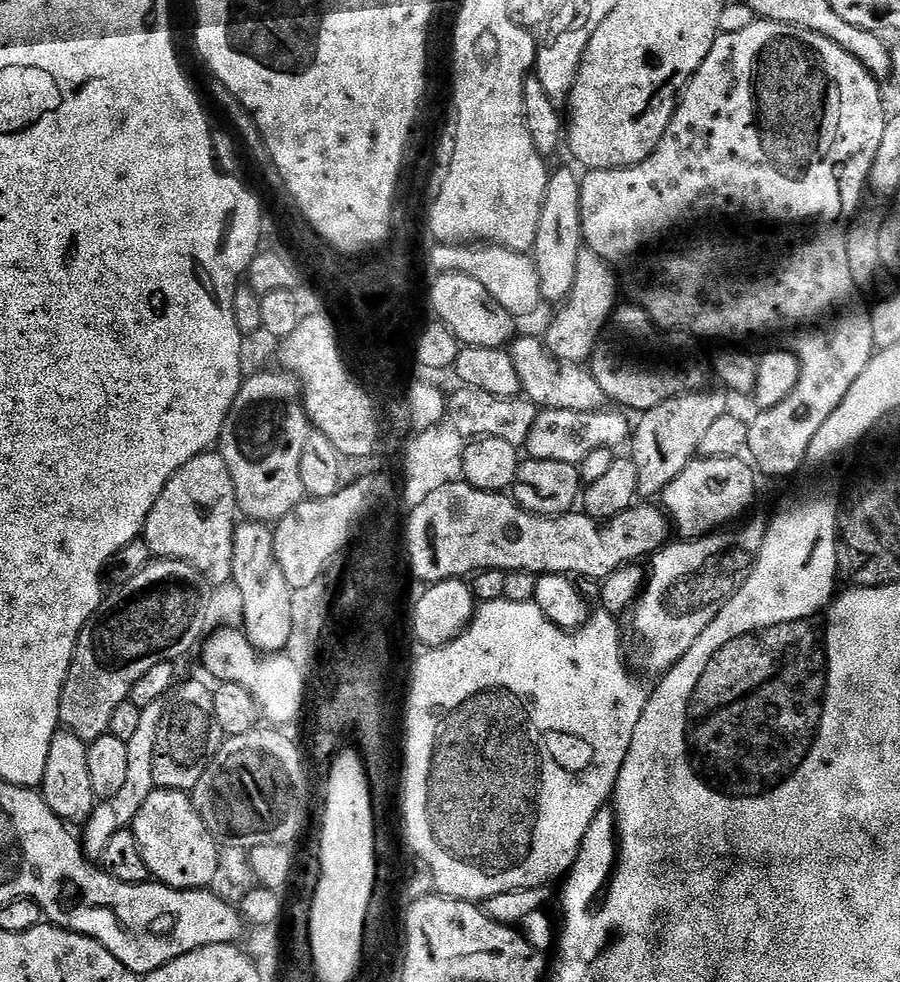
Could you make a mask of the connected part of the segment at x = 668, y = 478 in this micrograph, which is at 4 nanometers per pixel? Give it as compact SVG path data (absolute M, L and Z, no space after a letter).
M683 390L670 394L635 421L630 432L630 459L636 471L636 491L641 497L656 498L698 453L698 442L714 418L725 415L723 391Z

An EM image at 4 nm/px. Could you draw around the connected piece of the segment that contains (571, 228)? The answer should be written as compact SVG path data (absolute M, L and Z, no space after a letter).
M560 168L551 173L546 186L546 198L542 202L542 214L538 214L538 234L534 238L534 246L531 250L531 258L536 263L538 270L538 282L540 283L540 298L545 305L559 306L570 294L570 286L574 286L574 269L578 267L578 254L585 247L582 234L582 218L580 217L580 176L572 173L568 168Z

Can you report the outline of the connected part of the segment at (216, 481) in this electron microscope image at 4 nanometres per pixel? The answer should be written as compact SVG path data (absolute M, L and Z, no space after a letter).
M209 450L190 458L190 462L166 482L146 518L142 539L150 546L153 557L181 560L194 566L209 585L227 585L232 578L237 523L238 509L230 470L226 470L219 451Z

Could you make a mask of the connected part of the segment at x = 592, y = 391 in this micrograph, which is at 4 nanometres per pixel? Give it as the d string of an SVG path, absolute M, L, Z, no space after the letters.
M519 335L509 344L508 351L514 370L518 373L523 395L539 409L590 410L607 407L608 399L592 372L581 363L561 361L547 347L540 337Z

